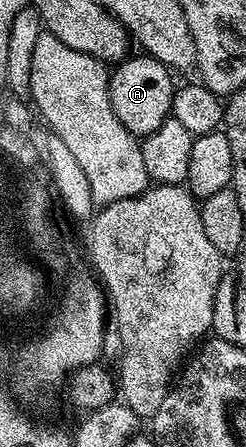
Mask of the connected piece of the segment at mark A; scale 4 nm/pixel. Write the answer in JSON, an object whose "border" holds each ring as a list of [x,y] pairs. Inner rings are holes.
{"border":[[[147,53],[127,57],[113,68],[110,75],[110,100],[116,117],[133,135],[145,137],[160,129],[171,114],[176,83],[170,80],[171,68]]]}

